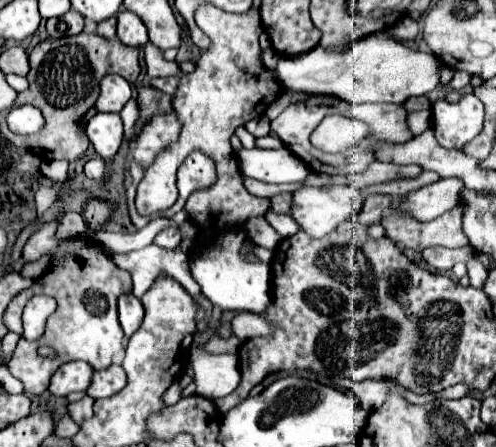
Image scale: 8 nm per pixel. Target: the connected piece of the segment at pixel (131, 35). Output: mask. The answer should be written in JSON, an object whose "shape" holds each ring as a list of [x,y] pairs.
{"shape":[[[123,10],[117,18],[117,36],[123,44],[133,46],[133,48],[145,46],[149,42],[145,24],[139,20],[139,16],[135,16],[129,10]]]}

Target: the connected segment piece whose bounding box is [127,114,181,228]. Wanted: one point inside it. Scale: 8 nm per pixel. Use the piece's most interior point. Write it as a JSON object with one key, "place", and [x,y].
{"place":[163,130]}

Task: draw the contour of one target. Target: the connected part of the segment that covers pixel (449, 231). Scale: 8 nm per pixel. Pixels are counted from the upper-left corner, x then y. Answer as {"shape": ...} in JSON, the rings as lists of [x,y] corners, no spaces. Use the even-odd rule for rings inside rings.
{"shape":[[[405,196],[399,198],[397,204],[393,200],[391,212],[381,220],[381,226],[387,230],[387,238],[417,252],[421,252],[427,246],[447,246],[447,248],[469,246],[467,236],[463,236],[465,206],[458,204],[453,210],[435,218],[433,222],[417,222],[413,216],[401,214],[395,208],[403,200]]]}

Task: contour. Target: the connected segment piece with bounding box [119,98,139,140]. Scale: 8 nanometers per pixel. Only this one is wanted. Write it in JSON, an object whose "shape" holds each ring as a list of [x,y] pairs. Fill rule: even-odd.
{"shape":[[[131,98],[119,114],[121,114],[123,124],[125,124],[125,136],[127,136],[127,140],[131,140],[133,134],[135,134],[135,122],[137,122],[137,118],[139,118],[139,106],[137,106],[137,100]]]}

